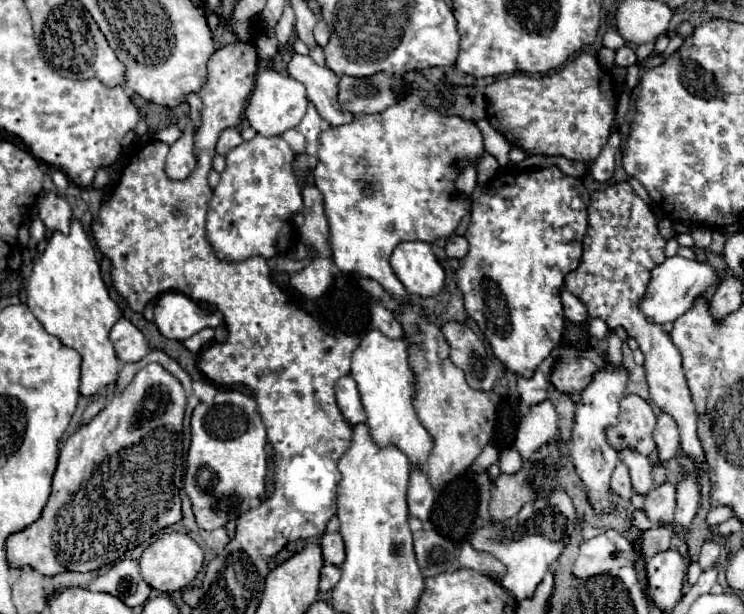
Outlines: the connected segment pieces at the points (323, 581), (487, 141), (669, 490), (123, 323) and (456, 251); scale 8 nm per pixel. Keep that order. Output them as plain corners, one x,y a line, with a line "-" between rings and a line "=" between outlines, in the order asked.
324,563
320,569
320,591
330,591
340,579
340,567
=
480,119
476,121
478,129
482,131
484,135
484,147
490,155
494,155
498,159
500,165
508,165
508,151
510,151
510,143
486,121
486,119
=
670,483
658,485
644,497
644,513
652,523
668,525
674,519
674,509
676,509
676,487
=
118,319
110,329
110,343
122,363
140,361
148,353
148,341
142,331
136,329
128,319
=
452,235
446,243
446,255
462,259
468,253
468,241
462,235

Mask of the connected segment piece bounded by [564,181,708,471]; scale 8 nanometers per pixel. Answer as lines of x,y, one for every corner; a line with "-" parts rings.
626,181
614,183
604,191
592,193
588,207
588,231
582,245
584,253
580,265
576,271
568,273
564,287
584,303
590,317
606,321
610,329
624,327
626,333
638,341
642,353
646,355
644,369
652,401
676,421
680,431
680,449
684,455
690,457
700,471
708,471
706,455
696,433
696,405
682,371
680,351
668,339
668,333
660,325
648,323
638,309
638,301
644,297
648,287
652,263
666,259
666,239
658,231
658,219

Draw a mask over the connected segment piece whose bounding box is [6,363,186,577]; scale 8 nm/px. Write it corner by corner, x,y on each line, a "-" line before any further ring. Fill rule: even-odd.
150,363
136,373
132,383
116,393
106,407
84,427
80,427
58,455
52,477
52,491
42,515
24,531
6,539
8,567
32,567
34,571
54,577
62,571
96,571
122,559
128,549
148,541
162,527
182,519
180,487
182,487
182,419
186,395
178,379
174,379
158,363

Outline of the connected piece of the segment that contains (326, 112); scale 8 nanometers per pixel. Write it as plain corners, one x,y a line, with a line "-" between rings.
294,53
288,61
288,75
300,79
306,85
308,99
314,103
316,111
330,125
350,123
354,119
352,113
344,111
336,101
338,75
334,75
328,67
320,67
312,61
310,55

